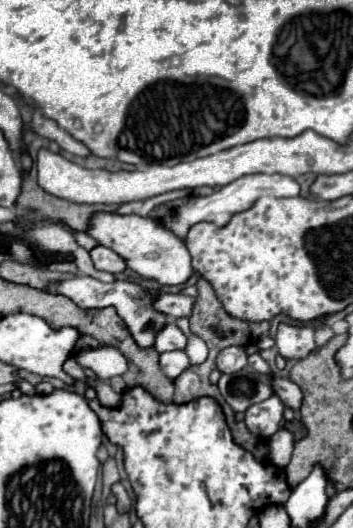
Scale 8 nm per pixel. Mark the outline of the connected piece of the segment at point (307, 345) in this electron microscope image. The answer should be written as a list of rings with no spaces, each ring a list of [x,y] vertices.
[[[280,324],[276,334],[278,354],[286,360],[302,360],[314,348],[314,328],[312,326],[288,326]]]

